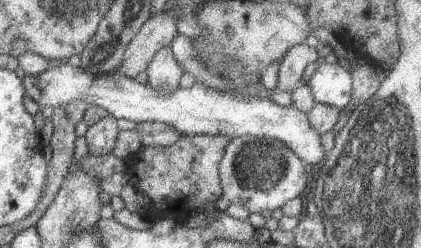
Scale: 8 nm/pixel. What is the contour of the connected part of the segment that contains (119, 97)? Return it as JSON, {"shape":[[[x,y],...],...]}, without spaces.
{"shape":[[[67,61],[53,63],[45,72],[37,76],[26,75],[22,83],[27,96],[37,102],[41,108],[47,105],[57,108],[59,105],[66,105],[73,101],[85,101],[89,105],[104,108],[109,116],[113,116],[117,120],[125,118],[136,123],[163,123],[172,126],[181,135],[225,135],[231,138],[247,135],[257,138],[271,137],[288,145],[302,161],[304,160],[307,163],[307,166],[317,164],[325,157],[320,134],[310,125],[306,113],[297,110],[291,103],[286,106],[279,105],[269,97],[249,97],[246,99],[241,95],[210,89],[197,82],[191,88],[177,87],[170,93],[164,93],[152,86],[140,84],[135,79],[121,76],[117,72],[107,75],[90,75],[88,71],[74,68]]]}

